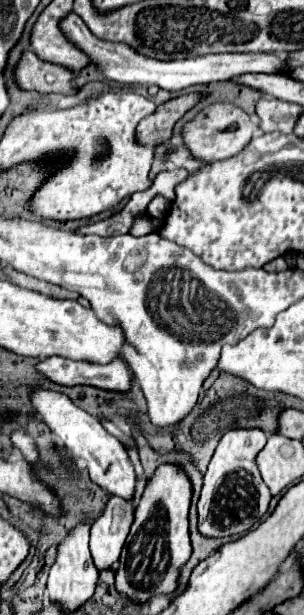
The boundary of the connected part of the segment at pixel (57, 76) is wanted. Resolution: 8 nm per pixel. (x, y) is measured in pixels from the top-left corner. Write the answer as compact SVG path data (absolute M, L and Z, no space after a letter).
M26 50L18 68L16 80L24 90L32 90L38 94L76 94L78 86L74 84L76 74L64 66L44 62L34 56L32 50Z

